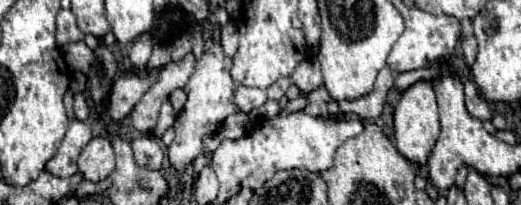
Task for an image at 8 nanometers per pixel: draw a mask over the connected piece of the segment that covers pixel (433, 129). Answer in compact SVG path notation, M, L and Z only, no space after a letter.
M418 81L408 91L402 93L398 107L394 111L394 139L396 149L404 159L414 163L416 167L426 167L432 149L440 135L440 121L438 121L438 109L436 109L436 95L432 91L430 81Z

